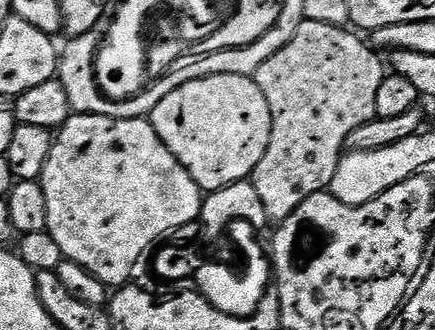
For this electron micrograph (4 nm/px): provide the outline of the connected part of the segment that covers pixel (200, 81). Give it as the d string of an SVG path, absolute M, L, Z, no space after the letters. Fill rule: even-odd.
M213 74L207 78L193 77L188 84L180 84L180 88L176 88L176 92L168 92L168 96L164 96L164 100L160 100L160 104L156 104L156 108L148 115L148 120L153 124L156 136L160 136L160 140L168 148L168 152L172 152L172 156L176 156L176 160L180 160L180 164L188 172L188 176L192 176L194 183L204 192L213 192L237 182L247 181L253 175L256 164L260 164L260 156L264 156L264 152L268 152L268 140L272 136L272 112L268 112L268 100L264 100L264 92L260 92L253 77L245 78L227 74Z

